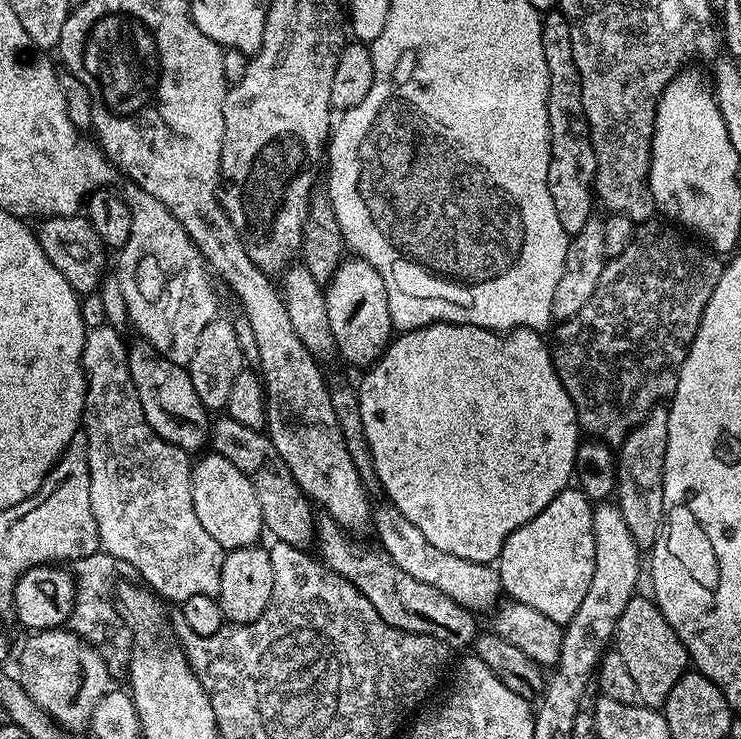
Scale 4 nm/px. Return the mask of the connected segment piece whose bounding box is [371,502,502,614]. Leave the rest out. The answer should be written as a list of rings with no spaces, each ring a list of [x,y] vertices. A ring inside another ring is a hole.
[[[390,502],[377,503],[372,510],[371,527],[376,528],[379,547],[385,556],[392,559],[398,570],[406,570],[410,578],[418,578],[418,582],[426,582],[426,586],[434,586],[434,590],[442,590],[446,598],[454,598],[462,607],[473,614],[487,613],[498,604],[496,595],[501,595],[500,573],[492,564],[470,562],[466,558],[454,558],[454,554],[446,554],[446,550],[438,550],[422,535],[422,530],[402,514]]]

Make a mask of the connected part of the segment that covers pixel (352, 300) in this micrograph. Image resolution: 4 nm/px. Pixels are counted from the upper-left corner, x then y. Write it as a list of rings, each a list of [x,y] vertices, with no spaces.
[[[344,258],[324,288],[326,310],[330,314],[330,334],[334,334],[336,352],[348,364],[367,370],[379,360],[394,339],[390,302],[382,274],[359,258]]]

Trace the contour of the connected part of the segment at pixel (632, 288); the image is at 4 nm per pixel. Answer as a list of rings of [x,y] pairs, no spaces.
[[[645,222],[633,231],[632,240],[626,248],[605,263],[602,270],[602,278],[598,278],[598,286],[594,290],[590,302],[586,302],[586,306],[582,306],[582,310],[578,310],[575,318],[561,323],[559,325],[560,329],[558,329],[559,327],[555,329],[555,332],[557,331],[556,337],[550,340],[552,365],[562,382],[562,386],[566,390],[566,394],[570,394],[570,402],[574,402],[576,421],[580,423],[581,433],[585,437],[600,440],[603,444],[609,446],[620,445],[630,434],[630,430],[637,428],[652,408],[657,407],[661,402],[667,401],[676,393],[680,368],[684,365],[684,359],[692,345],[694,334],[702,322],[702,314],[706,310],[706,302],[710,302],[710,294],[714,294],[714,286],[718,286],[718,278],[722,278],[724,273],[725,261],[717,253],[701,246],[699,243],[696,243],[696,245],[691,244],[688,240],[683,240],[679,236],[681,233],[667,223],[664,223],[665,225],[656,223]]]

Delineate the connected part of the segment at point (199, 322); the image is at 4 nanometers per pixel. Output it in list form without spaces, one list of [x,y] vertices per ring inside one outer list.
[[[125,179],[123,183],[122,195],[130,210],[132,233],[130,242],[118,252],[128,264],[118,265],[114,274],[121,282],[131,327],[136,327],[139,339],[150,342],[158,354],[186,366],[194,358],[194,350],[198,350],[202,330],[218,316],[213,277],[196,243],[182,230],[182,222],[133,180]]]

